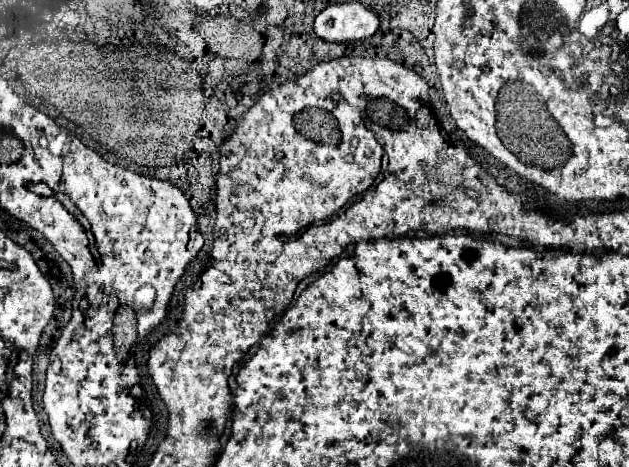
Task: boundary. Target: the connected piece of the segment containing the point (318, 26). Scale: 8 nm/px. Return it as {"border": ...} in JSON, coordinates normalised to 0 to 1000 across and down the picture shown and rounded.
{"border":[[[572,2],[534,6],[512,19],[499,41],[499,71],[515,88],[572,88],[598,71],[601,28]]]}

